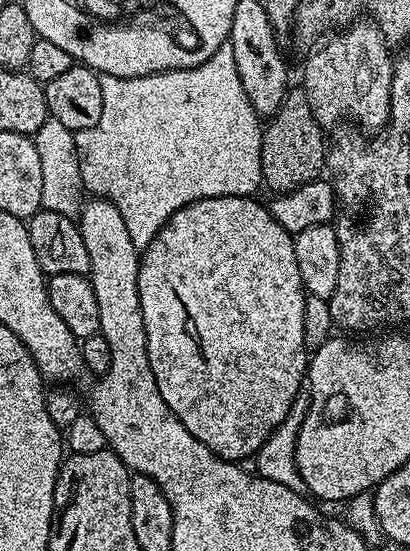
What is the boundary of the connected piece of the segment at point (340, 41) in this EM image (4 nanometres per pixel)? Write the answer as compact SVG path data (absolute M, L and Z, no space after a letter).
M360 18L343 30L329 35L316 47L320 46L309 54L308 61L304 64L302 81L316 121L321 126L329 126L328 124L336 124L349 116L361 124L361 129L383 129L390 114L394 56L393 53L388 53L390 45L380 32L380 27L372 23L371 19Z

